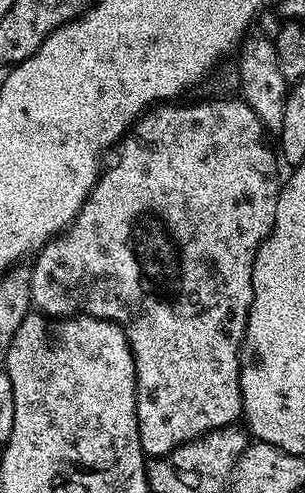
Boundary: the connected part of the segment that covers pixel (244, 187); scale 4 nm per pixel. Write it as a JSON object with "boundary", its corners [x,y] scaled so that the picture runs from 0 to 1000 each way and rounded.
{"boundary":[[[741,193],[731,197],[741,197],[731,205],[649,205],[639,213],[534,209],[469,229],[466,235],[443,245],[423,270],[400,280],[380,302],[387,320],[380,320],[364,335],[357,329],[357,333],[338,341],[321,369],[302,379],[302,387],[275,412],[275,420],[249,436],[249,444],[236,450],[230,462],[220,465],[213,473],[180,481],[177,487],[161,489],[154,497],[138,499],[108,523],[108,529],[115,527],[111,540],[95,540],[92,546],[98,556],[98,606],[108,625],[121,629],[121,633],[164,647],[213,647],[246,639],[325,643],[344,651],[377,651],[384,659],[410,667],[413,684],[426,692],[426,710],[439,714],[439,742],[446,744],[446,761],[452,763],[452,872],[459,874],[459,899],[466,901],[466,917],[492,931],[548,927],[577,907],[590,907],[620,895],[636,895],[646,886],[666,886],[666,882],[695,876],[702,870],[770,860],[770,856],[793,846],[793,795],[787,793],[780,757],[793,751],[793,694],[807,690],[807,657],[813,655],[813,639],[826,623],[826,598],[833,596],[826,590],[826,542],[839,525],[839,509],[859,499],[859,491],[872,487],[872,479],[898,467],[905,412],[911,410],[911,387],[918,381],[918,367],[908,367],[915,329],[905,325],[902,296],[895,302],[895,298],[872,288],[879,266],[852,249],[852,241],[839,241],[839,225],[826,225],[826,217],[813,217],[813,209],[784,201],[777,195]]]}

